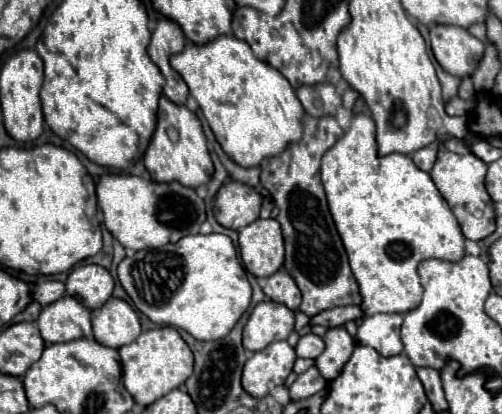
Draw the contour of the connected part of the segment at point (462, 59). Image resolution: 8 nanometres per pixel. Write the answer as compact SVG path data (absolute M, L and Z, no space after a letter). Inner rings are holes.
M433 25L429 29L429 37L437 63L457 77L471 75L485 51L485 45L463 27Z

